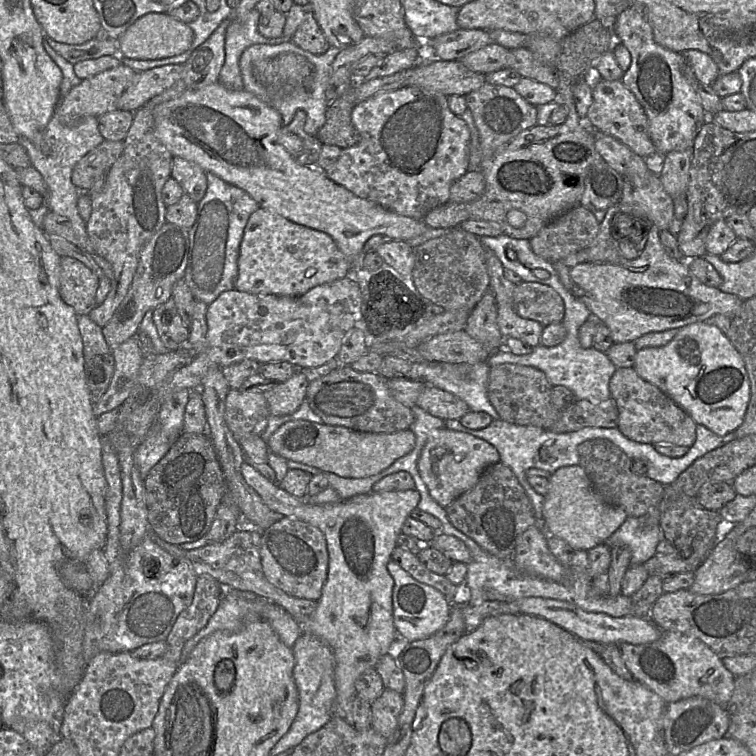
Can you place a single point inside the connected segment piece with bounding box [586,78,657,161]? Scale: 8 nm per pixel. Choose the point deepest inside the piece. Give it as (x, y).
(615, 111)

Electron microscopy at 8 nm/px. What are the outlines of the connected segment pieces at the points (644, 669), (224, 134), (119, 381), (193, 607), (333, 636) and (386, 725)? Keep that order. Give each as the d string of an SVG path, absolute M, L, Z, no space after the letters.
M662 631L654 642L618 646L634 679L660 696L666 704L697 696L725 708L733 694L735 676L724 666L722 659L696 637Z
M219 81L197 90L185 90L178 97L158 105L154 110L154 134L173 157L180 157L200 166L223 181L247 192L260 207L284 218L328 234L351 264L351 275L362 280L361 258L366 241L375 235L393 240L410 241L423 234L427 225L390 211L372 201L357 197L333 182L325 171L299 164L278 142L282 117L278 110L244 89L229 90Z
M131 337L111 348L115 360L115 370L110 385L101 400L93 404L95 416L121 407L131 394L143 362L141 345L136 337Z
M211 574L197 576L192 603L177 617L167 639L163 656L173 663L182 662L185 643L204 628L216 612L222 587Z
M245 462L241 466L245 482L260 496L263 503L282 516L295 518L317 527L324 534L328 551L327 579L322 589L315 611L307 618L294 618L302 633L309 633L325 642L332 650L335 659L334 681L336 700L333 716L345 718L348 705L357 695L355 682L369 668L375 668L377 661L389 654L390 647L398 633L393 622L392 592L394 580L387 570L396 540L405 520L417 508L420 493L416 490L370 492L359 494L348 500L333 504L312 504L306 499L298 499L279 487L277 483L260 474L252 465Z
M385 688L381 696L370 703L372 728L390 741L396 735L398 718L403 708L400 693Z

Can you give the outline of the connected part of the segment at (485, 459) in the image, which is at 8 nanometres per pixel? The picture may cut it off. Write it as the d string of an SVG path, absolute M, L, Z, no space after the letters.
M444 426L430 435L419 456L417 467L431 497L446 508L456 498L472 489L488 466L499 461L497 449L489 442Z

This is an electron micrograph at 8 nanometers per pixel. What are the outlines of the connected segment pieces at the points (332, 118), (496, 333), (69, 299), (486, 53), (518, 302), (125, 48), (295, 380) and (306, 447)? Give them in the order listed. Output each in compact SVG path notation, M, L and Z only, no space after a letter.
M353 81L340 97L328 103L326 122L317 133L317 138L322 145L334 145L346 149L359 143L360 134L351 119L357 83L359 82Z
M491 289L483 295L470 312L465 330L490 352L504 347L505 338L497 324L497 307Z
M68 256L61 257L59 293L78 316L88 315L97 305L98 283L95 273L82 262Z
M492 43L490 45L487 45L475 52L472 52L468 55L466 55L465 57L463 57L460 60L452 60L452 61L461 61L463 63L463 65L468 68L469 70L476 72L476 73L480 73L483 75L488 75L491 73L494 73L498 70L504 69L508 66L508 55L510 53L510 50Z
M539 283L517 285L513 293L513 307L522 318L540 323L543 327L562 323L564 302L558 293L549 286Z
M150 13L139 18L118 39L120 57L136 60L158 60L184 53L189 49L194 33L188 24L168 13Z
M300 369L285 382L276 383L263 395L270 415L286 416L294 413L306 398L309 381Z
M292 420L282 424L267 439L270 453L287 460L331 472L343 478L366 478L376 475L408 454L415 445L411 430L396 433L363 433L345 427Z

